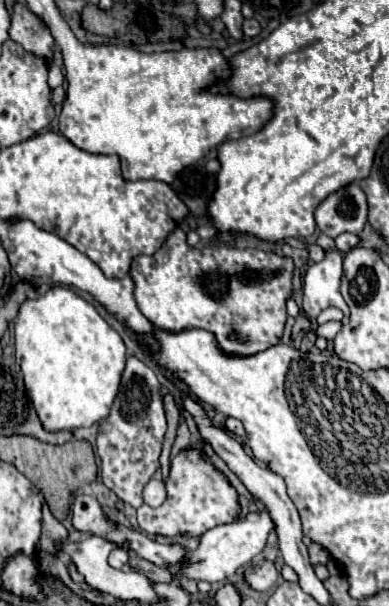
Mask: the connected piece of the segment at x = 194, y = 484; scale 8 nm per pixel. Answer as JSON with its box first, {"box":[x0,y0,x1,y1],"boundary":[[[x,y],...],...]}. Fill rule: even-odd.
{"box":[137,451,239,537],"boundary":[[[183,451],[171,461],[171,475],[167,479],[167,499],[157,509],[139,507],[137,521],[139,527],[147,535],[167,535],[173,537],[179,533],[203,535],[205,531],[221,525],[231,523],[239,517],[239,501],[235,487],[227,481],[227,477],[207,463],[199,451]]]}

